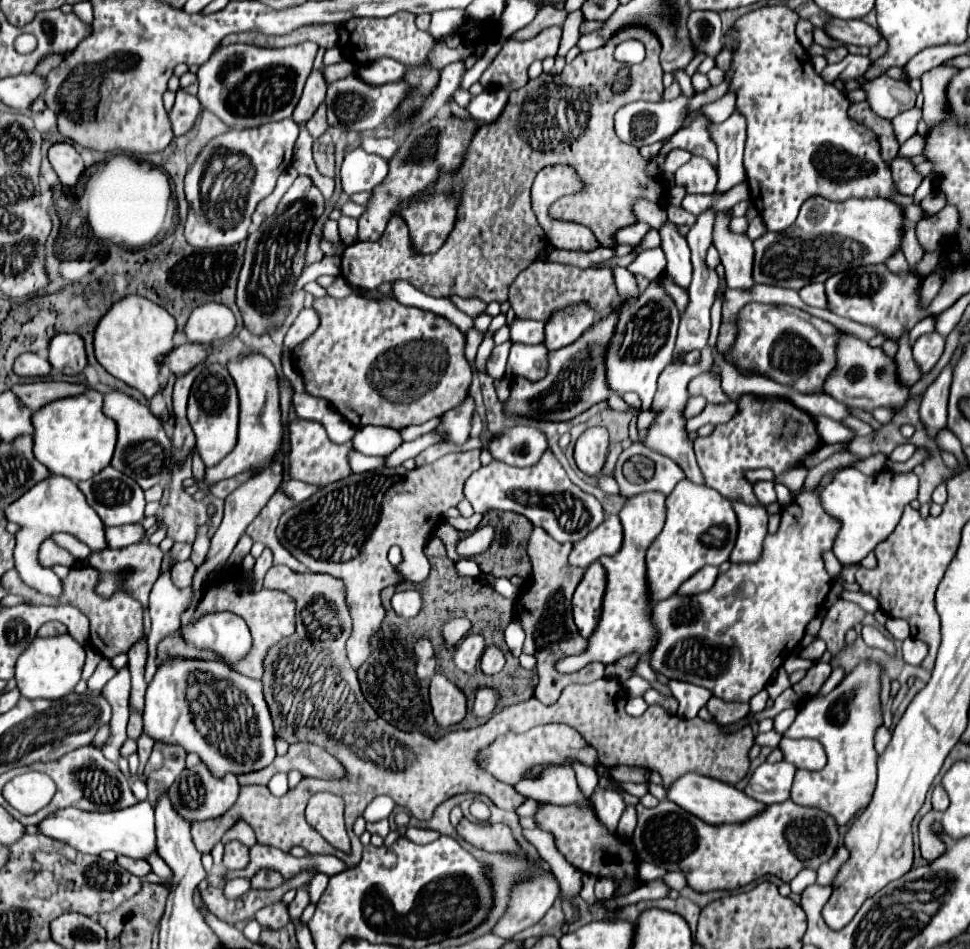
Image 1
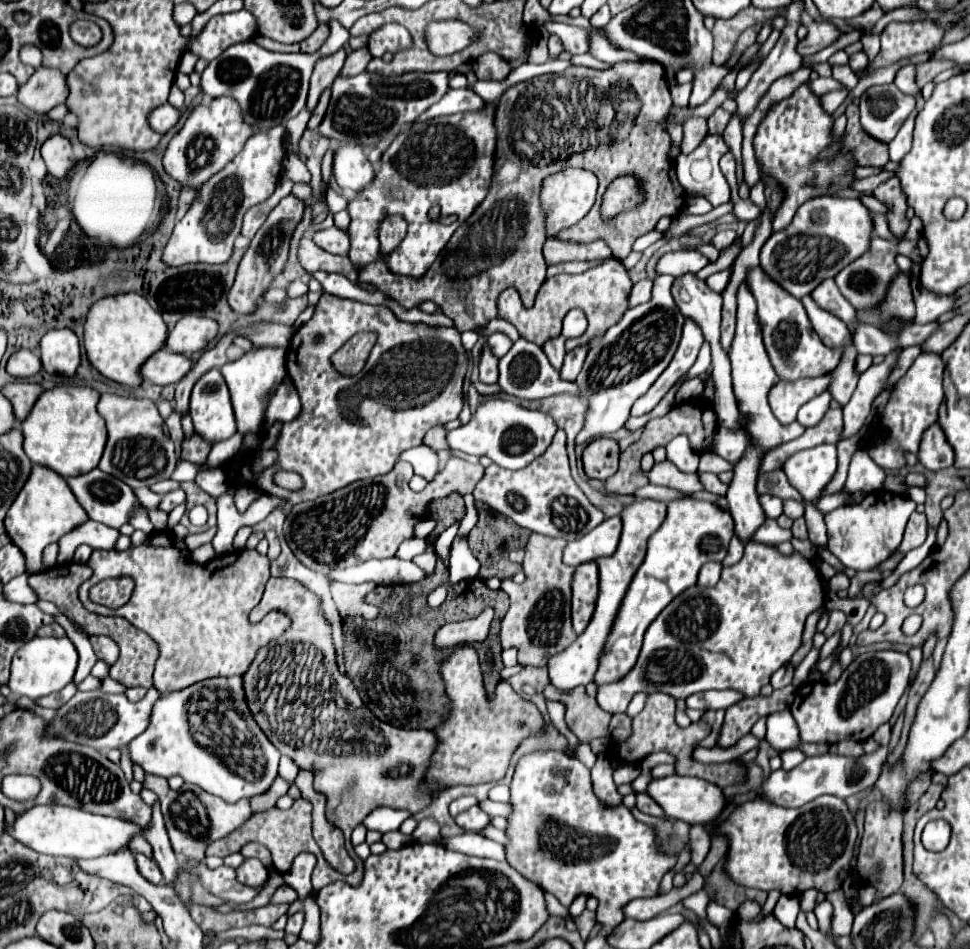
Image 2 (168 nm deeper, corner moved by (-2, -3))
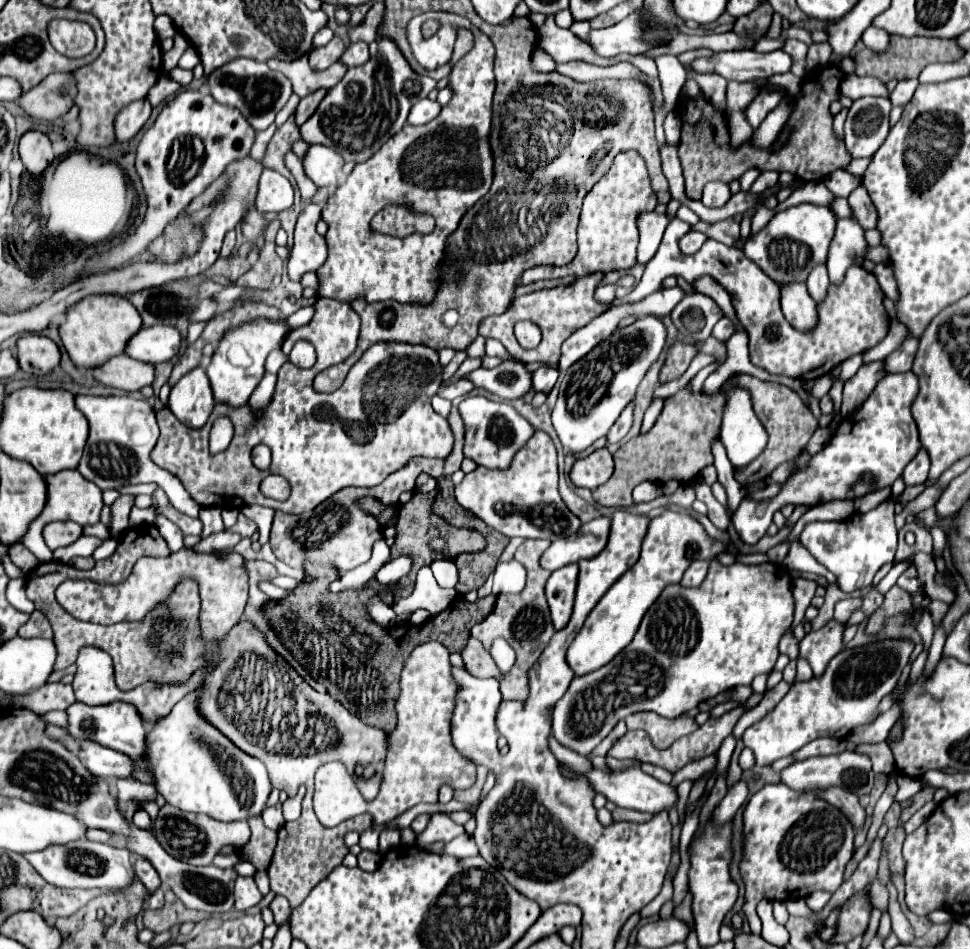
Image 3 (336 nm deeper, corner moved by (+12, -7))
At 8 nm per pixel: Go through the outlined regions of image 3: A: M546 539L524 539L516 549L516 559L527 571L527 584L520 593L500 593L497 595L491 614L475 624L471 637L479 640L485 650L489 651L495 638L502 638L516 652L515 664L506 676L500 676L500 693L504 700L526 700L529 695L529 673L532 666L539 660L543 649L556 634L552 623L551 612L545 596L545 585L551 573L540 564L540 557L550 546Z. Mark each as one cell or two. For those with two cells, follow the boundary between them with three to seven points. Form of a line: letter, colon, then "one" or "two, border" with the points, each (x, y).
A: one

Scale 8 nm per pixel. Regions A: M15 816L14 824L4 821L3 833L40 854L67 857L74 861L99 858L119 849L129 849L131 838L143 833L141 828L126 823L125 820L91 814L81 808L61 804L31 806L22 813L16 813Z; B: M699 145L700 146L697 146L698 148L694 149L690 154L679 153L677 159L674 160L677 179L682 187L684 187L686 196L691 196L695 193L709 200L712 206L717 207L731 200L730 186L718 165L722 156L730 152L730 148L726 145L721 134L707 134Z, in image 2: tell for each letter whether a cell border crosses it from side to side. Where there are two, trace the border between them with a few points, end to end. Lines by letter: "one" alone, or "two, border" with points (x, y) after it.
A: one
B: one

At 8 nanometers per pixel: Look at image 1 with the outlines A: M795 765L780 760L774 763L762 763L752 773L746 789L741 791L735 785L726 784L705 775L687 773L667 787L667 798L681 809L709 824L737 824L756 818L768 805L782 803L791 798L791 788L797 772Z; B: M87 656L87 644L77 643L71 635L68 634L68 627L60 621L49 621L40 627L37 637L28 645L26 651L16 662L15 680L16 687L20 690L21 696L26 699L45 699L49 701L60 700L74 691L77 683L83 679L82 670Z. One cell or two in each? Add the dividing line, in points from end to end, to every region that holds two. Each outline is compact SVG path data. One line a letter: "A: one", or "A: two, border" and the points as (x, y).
A: two, border (743, 792), (755, 799), (767, 805)
B: two, border (67, 634), (62, 633), (47, 637), (37, 636)

